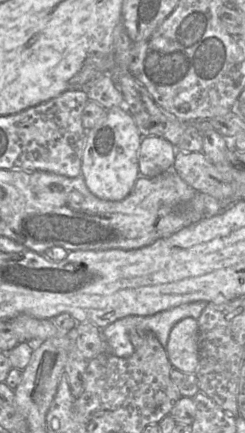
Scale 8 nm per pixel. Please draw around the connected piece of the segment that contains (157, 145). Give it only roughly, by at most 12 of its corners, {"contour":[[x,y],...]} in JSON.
{"contour":[[143,137],[140,176],[172,169],[176,147],[164,138]]}

